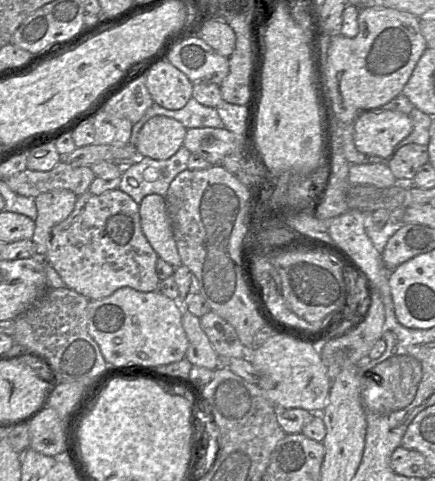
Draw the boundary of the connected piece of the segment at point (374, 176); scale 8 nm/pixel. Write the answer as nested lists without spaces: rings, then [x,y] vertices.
[[[381,163],[350,164],[348,181],[353,185],[374,185],[387,188],[393,185],[411,188],[413,180],[398,180],[390,168]]]

